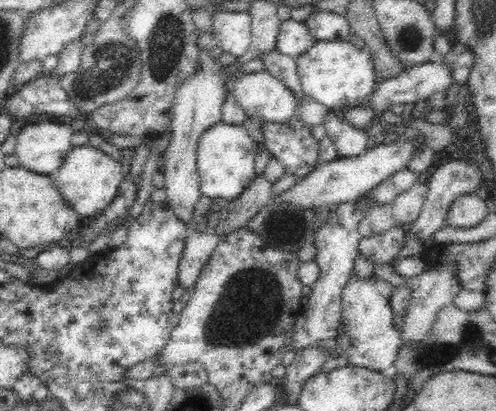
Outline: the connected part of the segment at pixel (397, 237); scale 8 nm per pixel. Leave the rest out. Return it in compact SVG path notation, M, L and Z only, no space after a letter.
M394 225L384 233L363 237L359 241L359 253L379 263L388 264L393 261L398 252L404 247L407 226Z

